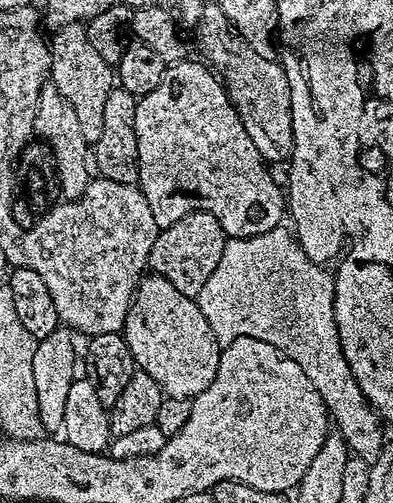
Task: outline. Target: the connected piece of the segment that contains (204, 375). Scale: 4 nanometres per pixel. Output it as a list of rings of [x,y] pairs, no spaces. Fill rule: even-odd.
[[[149,273],[141,277],[132,294],[122,331],[133,363],[147,372],[169,398],[197,398],[218,370],[221,345],[195,298],[186,296],[170,280]]]

